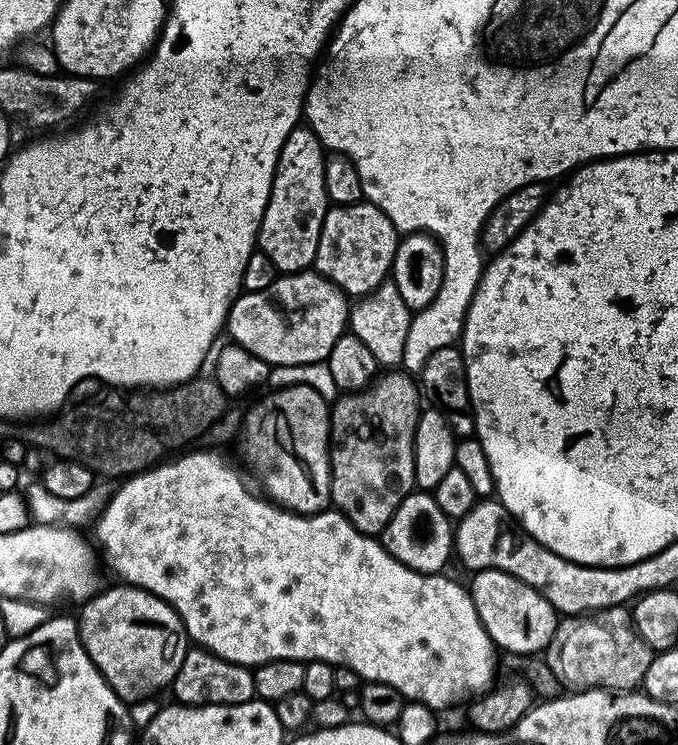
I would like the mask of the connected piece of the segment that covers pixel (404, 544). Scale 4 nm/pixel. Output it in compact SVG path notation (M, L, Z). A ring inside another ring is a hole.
M414 490L394 510L394 518L385 526L382 543L386 551L398 562L410 566L415 572L440 574L445 571L448 559L454 556L454 524L438 506L435 495L428 490Z

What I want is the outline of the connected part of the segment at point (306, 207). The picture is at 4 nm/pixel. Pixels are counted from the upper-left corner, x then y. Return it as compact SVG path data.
M298 126L282 146L272 183L270 202L262 214L258 248L274 262L277 273L307 272L315 265L322 222L330 207L326 190L326 150L312 129Z

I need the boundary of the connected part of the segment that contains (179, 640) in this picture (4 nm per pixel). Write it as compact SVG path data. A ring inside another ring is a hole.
M105 587L81 607L80 641L120 700L146 700L171 685L186 658L190 641L182 618L162 598L141 588L116 587L120 588Z

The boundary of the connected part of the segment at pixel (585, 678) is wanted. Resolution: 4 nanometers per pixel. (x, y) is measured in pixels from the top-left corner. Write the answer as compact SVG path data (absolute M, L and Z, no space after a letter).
M627 607L604 608L601 612L590 612L583 616L564 616L554 630L554 638L548 643L546 657L548 668L556 680L564 684L565 691L584 692L586 689L607 688L608 691L633 691L644 682L644 675L653 658L651 646L642 642L632 625L632 614Z

